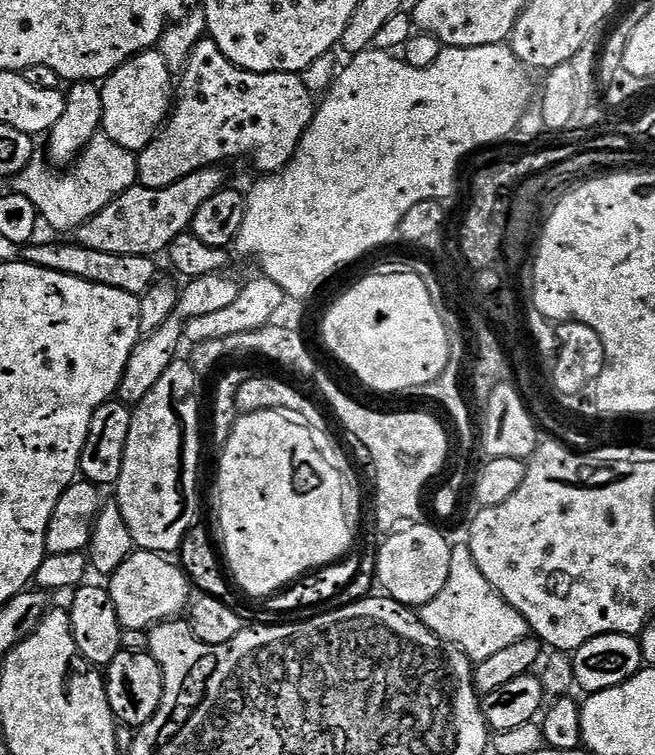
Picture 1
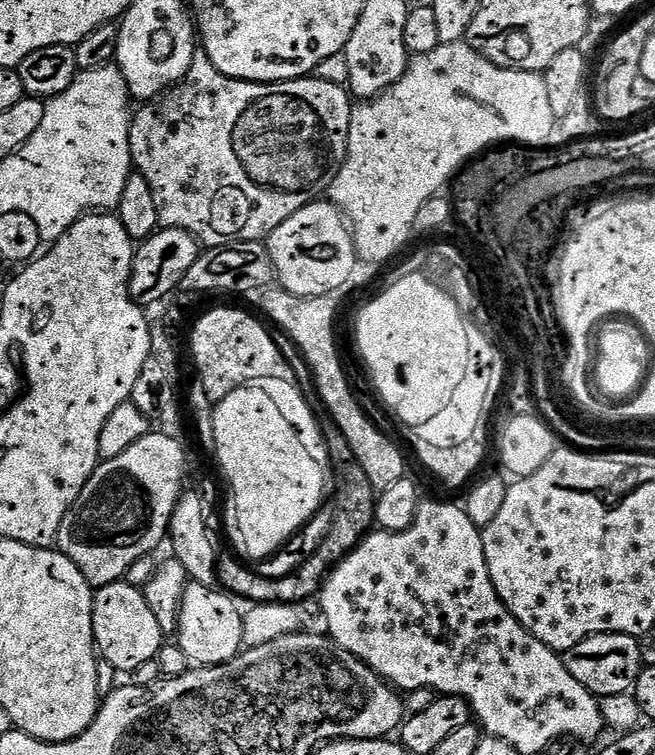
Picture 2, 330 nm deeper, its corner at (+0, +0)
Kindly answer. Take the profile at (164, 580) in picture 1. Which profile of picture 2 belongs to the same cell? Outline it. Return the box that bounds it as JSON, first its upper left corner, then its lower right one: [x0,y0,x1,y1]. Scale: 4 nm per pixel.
[174,583,244,668]

